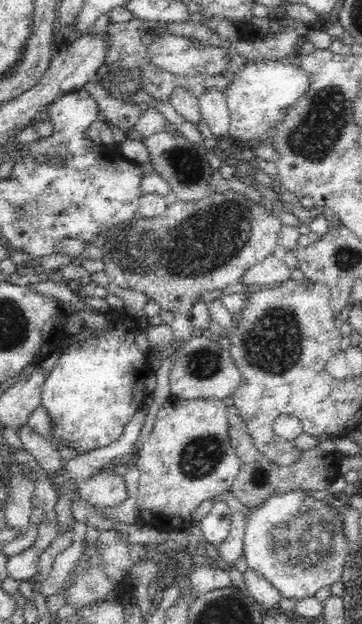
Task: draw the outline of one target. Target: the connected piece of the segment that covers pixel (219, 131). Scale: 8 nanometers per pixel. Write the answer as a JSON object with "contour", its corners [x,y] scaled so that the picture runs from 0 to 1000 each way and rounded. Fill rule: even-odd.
{"contour":[[[575,139],[552,149],[550,168],[566,192],[594,221],[622,221],[630,215],[633,181],[624,155],[594,139]]]}

